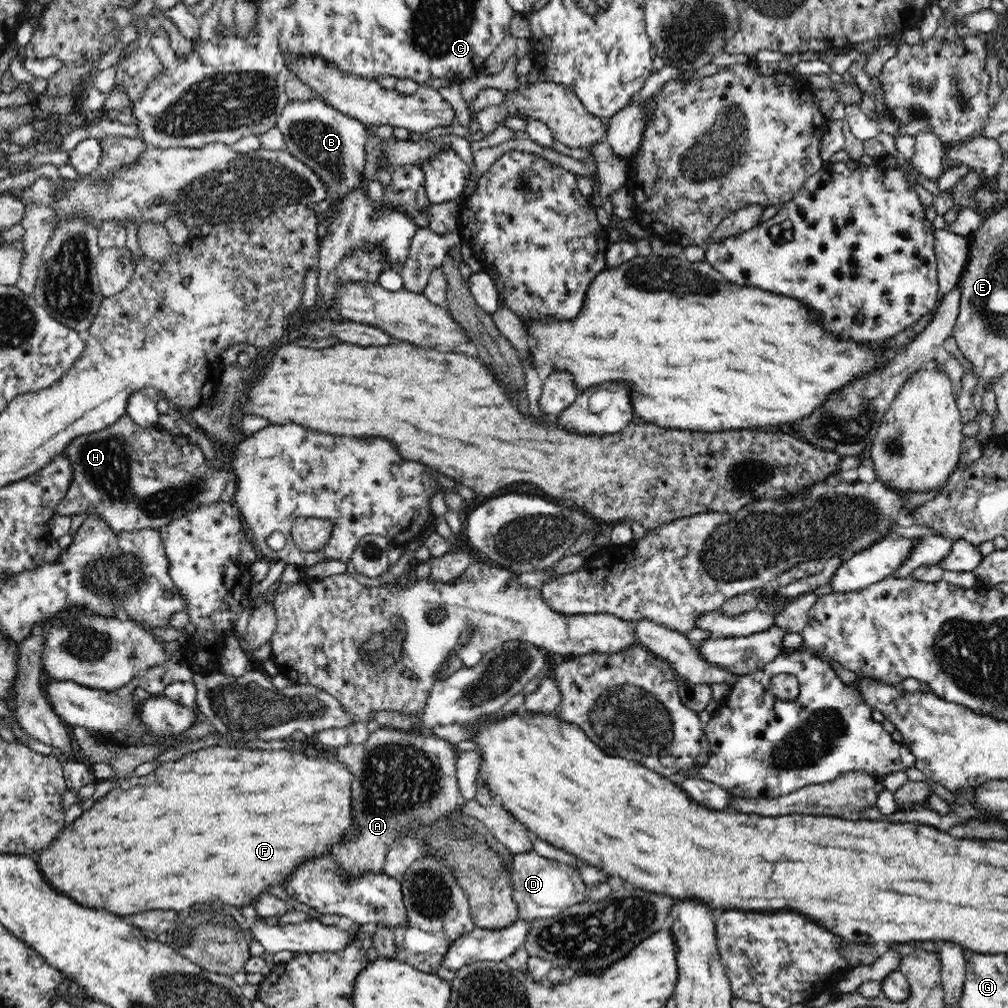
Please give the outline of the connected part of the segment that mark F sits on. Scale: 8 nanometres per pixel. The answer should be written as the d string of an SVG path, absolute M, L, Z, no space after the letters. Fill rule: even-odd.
M208 746L202 750L196 750L184 755L175 762L166 762L156 765L154 770L146 776L130 776L122 780L122 784L112 788L104 798L95 802L89 810L84 811L80 818L74 820L74 824L66 826L61 834L43 848L35 858L41 869L42 876L49 881L52 888L64 896L85 905L86 908L100 908L112 914L127 918L136 912L144 912L154 909L166 910L172 908L181 911L200 902L228 902L235 907L252 904L258 895L266 893L266 886L278 886L282 880L304 860L320 856L322 852L332 850L340 844L342 836L350 834L354 830L354 818L352 814L352 773L348 767L337 761L328 761L327 758L308 757L304 753L292 753L286 750L268 751L242 749L239 747Z

